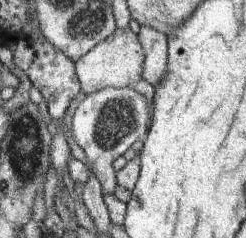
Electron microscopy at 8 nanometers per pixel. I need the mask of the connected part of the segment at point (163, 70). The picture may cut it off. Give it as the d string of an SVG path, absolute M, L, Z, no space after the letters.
M147 25L141 26L138 37L145 55L141 79L157 87L167 75L168 37Z

